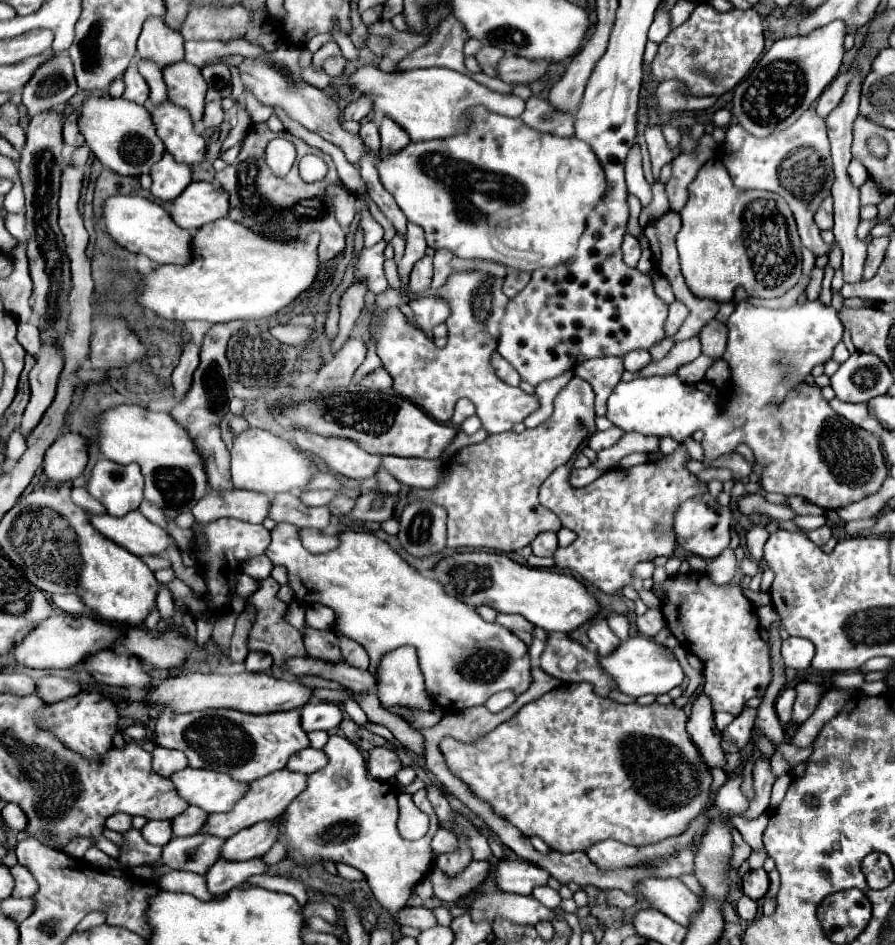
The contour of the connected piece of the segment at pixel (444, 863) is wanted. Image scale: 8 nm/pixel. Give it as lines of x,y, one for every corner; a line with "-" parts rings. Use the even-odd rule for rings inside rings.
457,835
457,837
459,837
461,849
455,853
445,853
445,855
437,857
437,869
441,869
449,879
457,877
471,863
471,851
465,843
465,837
461,837
461,835

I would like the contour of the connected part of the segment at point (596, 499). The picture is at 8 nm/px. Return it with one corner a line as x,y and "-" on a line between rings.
681,443
671,455
665,455
659,463
643,463
643,465
633,465
627,469
613,469
603,473
599,479
595,479
591,485
583,487
583,489
573,489
569,485
569,469
567,467
559,467
551,473
551,477
547,481
543,481
541,489
539,489
539,501
543,507
547,507
549,511
553,511
563,527
571,529
577,533
577,539
569,545
569,547
559,547
557,553
553,555
557,561
559,569
565,571
575,571
581,579
589,581
593,587
597,587
599,591
607,593
607,595
615,595
619,591
623,591
625,587
633,587
640,594
640,599
648,608
658,608
661,604
660,600
649,590
643,589
643,580
633,575
633,569
637,563
641,561
653,561
655,557
671,557
675,551
675,529
673,529
673,515
677,511
677,507
691,499
691,497
699,497
707,491
707,483
699,481
693,473
689,473
687,463
691,461
687,447

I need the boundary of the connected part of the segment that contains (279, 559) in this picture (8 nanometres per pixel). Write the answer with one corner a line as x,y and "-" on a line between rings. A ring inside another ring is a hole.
277,523
275,529
271,531
271,539
273,539
273,541
271,541
269,549
265,551
265,555
271,559
271,563
273,563
275,567
281,565
281,567
287,569
289,587
293,589
295,599
297,599
299,603
303,603
303,605
321,603
321,605
331,607
331,609
335,611
335,627
341,631
343,637
353,639
353,641
357,641
359,645
365,647
365,651
367,651
367,655
369,655
369,661
371,661
371,665
369,665
369,671
371,671
371,673
377,671
377,665
379,665
379,661
381,661
381,657
383,657
385,653
389,653
389,651
393,651
393,649
397,649
397,647
401,647
401,645
405,645
405,643
409,643
409,645
415,645
415,647
417,647
419,667
421,667
421,671
423,671
423,675
425,675
427,693
433,697
433,701
435,701
437,705
443,705
443,707
447,707
447,709
469,709
469,707
485,705
485,701
487,701
493,693
499,693
499,691
503,691
503,689
509,689
509,691
513,691
515,695
519,695
521,691
525,691
525,689
529,687
529,683
531,683
531,675
529,675
529,669
531,669
531,665
529,665
529,653
527,653
525,643
523,643
517,635
513,635
509,629
501,627
499,623
487,623
487,621
483,621
483,619
479,617
479,613
477,613
473,607
465,605
463,601
457,601
455,597
445,595
443,589
441,589
441,585
439,585
437,581
433,581
433,579
429,579
429,577
423,577
417,569
413,569
407,561
403,561
403,559
401,559
385,541
377,539
373,533
369,533
369,531
353,531
353,529
347,529
347,531
337,533
337,537
339,537
339,541
341,541
337,549
327,551
327,553
323,553
323,555
315,555
315,553
309,553
309,551
303,547
301,535
299,535
299,529
297,529
297,527
289,525
289,523

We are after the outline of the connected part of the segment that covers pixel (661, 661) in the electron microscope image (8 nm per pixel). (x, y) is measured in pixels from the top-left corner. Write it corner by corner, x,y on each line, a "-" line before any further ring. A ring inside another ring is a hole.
643,635
629,637
615,651
611,651
605,657
599,657
599,665
617,683
619,691
627,693
631,697
641,697
647,693
653,693
653,695
669,693
673,687
681,685
681,681
685,677
673,651
663,645
657,645
655,641
651,641

